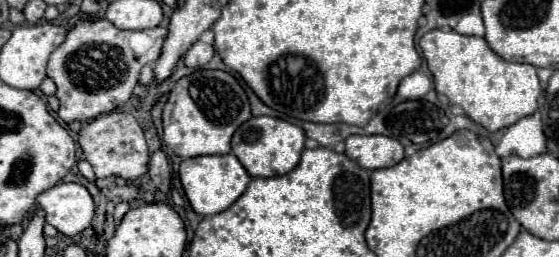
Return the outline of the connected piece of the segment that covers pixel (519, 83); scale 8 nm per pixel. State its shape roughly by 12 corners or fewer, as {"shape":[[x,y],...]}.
{"shape":[[481,16],[419,40],[437,94],[497,132],[537,110],[537,68],[499,58]]}

